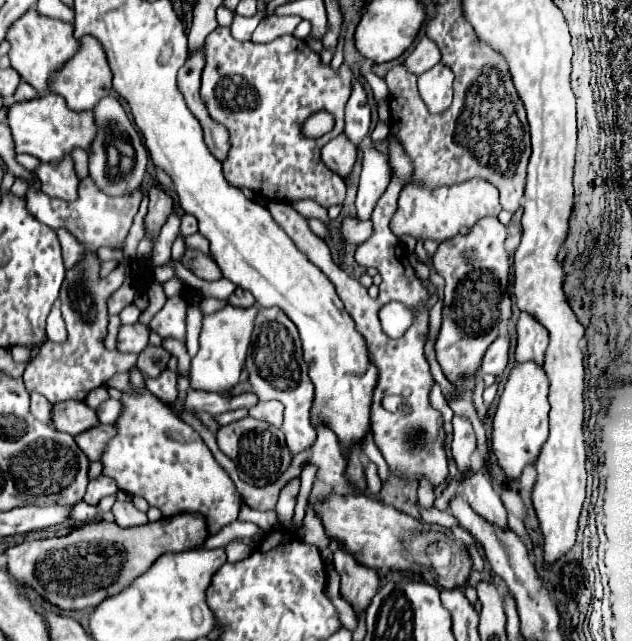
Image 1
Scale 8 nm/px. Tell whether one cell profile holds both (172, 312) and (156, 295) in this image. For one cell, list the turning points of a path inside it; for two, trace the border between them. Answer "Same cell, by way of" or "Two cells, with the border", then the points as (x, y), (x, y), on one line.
Two cells, with the border (150, 327), (150, 322), (152, 322), (152, 318), (154, 318), (154, 316), (156, 316), (156, 314), (158, 314), (160, 310), (162, 310), (168, 298)

